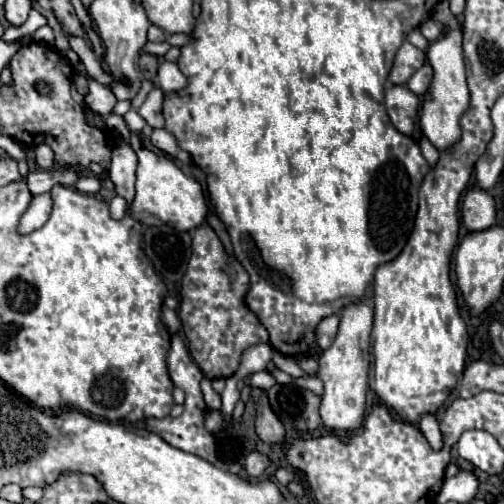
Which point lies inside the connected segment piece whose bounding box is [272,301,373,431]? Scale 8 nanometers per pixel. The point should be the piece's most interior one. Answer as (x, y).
(343, 368)

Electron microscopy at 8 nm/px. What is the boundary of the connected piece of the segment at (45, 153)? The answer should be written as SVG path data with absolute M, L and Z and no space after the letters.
M45 143L39 145L35 149L35 159L37 159L37 165L41 169L51 169L53 167L53 151L51 151L51 147L45 145Z

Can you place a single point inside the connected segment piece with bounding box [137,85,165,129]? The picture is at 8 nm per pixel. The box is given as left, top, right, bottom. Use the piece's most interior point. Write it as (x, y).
(150, 110)

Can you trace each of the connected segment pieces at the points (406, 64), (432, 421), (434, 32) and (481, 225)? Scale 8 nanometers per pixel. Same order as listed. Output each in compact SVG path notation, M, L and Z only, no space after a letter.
M405 41L397 55L395 55L395 61L393 61L393 67L391 67L391 73L389 73L389 81L395 85L403 85L407 83L407 79L425 63L425 51L417 49L415 45L411 45L409 41Z
M429 413L421 415L419 417L419 429L427 437L427 441L429 441L429 445L433 449L439 449L441 447L441 431L439 431L439 425L437 425L435 415L429 415Z
M432 18L428 19L420 26L422 35L429 41L433 42L441 35L441 27Z
M471 189L461 205L461 217L467 231L483 231L495 225L495 201L483 189Z

